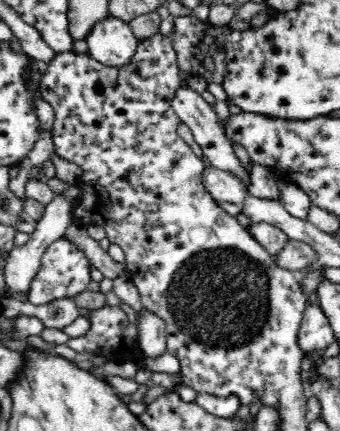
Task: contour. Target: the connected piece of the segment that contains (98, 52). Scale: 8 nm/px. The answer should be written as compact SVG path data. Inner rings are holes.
M109 17L97 21L84 40L93 59L120 68L133 59L139 39L128 22Z

